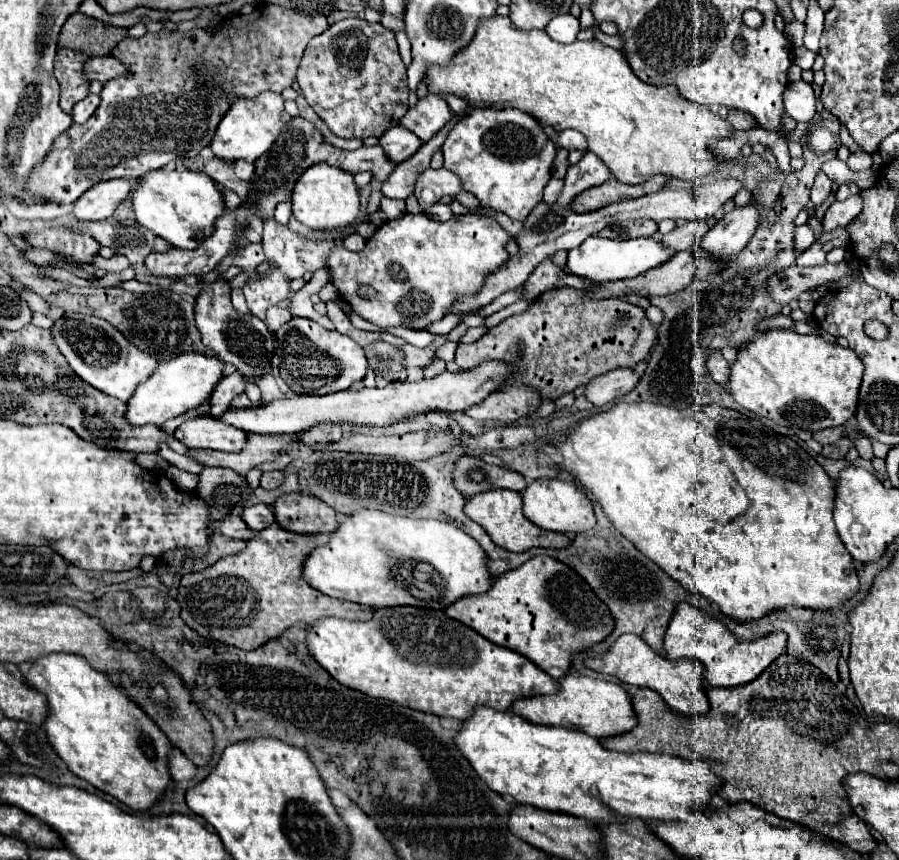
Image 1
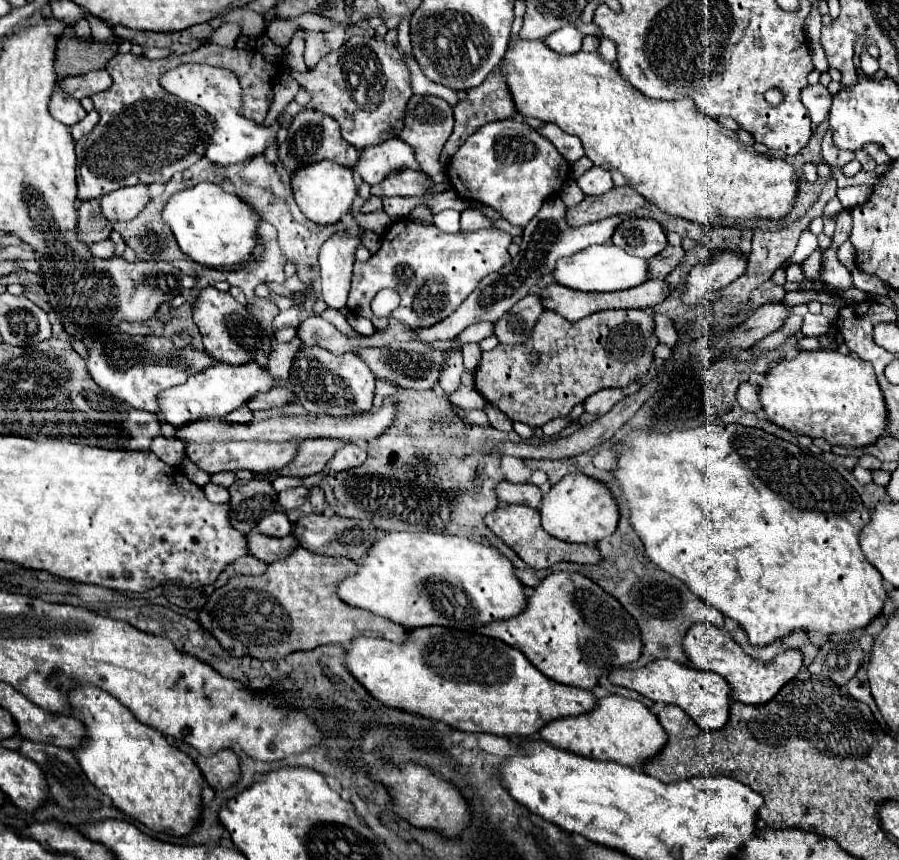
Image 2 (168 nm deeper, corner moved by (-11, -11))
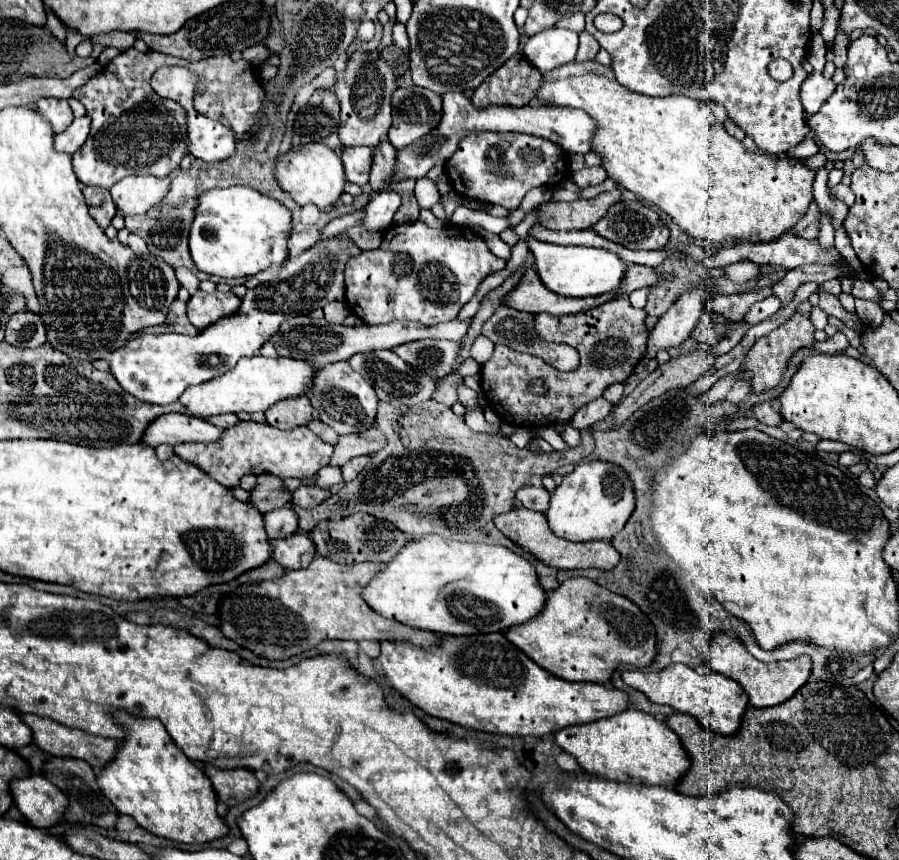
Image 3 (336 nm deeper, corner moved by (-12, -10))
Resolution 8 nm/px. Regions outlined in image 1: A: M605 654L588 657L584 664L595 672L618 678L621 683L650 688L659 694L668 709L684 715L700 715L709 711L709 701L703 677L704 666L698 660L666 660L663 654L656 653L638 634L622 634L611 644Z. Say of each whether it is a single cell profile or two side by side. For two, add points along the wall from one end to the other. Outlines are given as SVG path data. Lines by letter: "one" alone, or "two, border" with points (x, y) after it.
A: one

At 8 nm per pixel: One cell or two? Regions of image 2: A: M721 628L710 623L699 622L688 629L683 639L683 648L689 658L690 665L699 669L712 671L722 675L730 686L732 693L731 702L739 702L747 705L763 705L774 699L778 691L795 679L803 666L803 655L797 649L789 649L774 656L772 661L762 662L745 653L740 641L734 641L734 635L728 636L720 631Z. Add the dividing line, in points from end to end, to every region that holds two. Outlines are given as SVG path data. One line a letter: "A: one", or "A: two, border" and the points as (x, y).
A: one

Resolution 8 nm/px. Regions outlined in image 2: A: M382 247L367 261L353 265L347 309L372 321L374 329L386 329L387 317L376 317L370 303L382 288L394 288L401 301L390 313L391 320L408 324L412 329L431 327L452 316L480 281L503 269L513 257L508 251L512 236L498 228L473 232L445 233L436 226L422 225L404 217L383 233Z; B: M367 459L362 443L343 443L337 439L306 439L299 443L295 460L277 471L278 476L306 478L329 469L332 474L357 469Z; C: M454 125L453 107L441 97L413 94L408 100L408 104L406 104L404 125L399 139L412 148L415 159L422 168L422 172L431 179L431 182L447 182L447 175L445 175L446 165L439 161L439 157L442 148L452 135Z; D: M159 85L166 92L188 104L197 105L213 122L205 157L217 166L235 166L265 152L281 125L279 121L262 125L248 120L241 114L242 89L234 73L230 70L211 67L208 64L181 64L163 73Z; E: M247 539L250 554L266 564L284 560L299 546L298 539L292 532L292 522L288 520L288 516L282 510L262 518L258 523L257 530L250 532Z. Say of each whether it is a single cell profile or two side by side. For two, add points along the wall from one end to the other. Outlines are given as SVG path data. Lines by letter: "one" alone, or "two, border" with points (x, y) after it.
A: one
B: two, border (345, 444), (328, 461), (327, 467)
C: one
D: one
E: two, border (256, 531), (267, 536), (277, 537), (292, 534)

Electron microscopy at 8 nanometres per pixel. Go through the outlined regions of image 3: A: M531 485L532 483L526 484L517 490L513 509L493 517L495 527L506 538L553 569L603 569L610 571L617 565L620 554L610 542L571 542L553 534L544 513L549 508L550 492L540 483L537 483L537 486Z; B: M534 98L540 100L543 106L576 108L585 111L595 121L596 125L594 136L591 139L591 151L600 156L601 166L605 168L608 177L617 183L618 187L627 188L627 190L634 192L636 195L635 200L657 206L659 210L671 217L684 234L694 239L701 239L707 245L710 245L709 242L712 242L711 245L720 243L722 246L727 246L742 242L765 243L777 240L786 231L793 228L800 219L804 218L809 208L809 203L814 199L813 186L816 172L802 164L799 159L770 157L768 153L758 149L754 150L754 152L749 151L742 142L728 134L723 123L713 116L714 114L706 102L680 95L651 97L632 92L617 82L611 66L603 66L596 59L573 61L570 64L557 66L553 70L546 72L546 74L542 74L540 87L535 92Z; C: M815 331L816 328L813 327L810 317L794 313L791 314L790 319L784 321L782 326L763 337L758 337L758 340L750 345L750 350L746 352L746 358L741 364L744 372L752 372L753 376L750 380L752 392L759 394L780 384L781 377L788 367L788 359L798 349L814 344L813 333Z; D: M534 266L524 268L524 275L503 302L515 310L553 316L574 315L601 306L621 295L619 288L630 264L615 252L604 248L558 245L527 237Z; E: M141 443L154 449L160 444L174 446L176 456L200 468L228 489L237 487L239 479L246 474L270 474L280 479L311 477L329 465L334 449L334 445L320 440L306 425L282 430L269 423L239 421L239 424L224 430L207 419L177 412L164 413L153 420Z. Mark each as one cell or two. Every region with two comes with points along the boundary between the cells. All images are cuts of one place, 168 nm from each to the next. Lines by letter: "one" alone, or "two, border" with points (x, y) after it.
A: two, border (515, 504), (521, 504), (524, 507), (536, 509), (543, 513)
B: one
C: one
D: two, border (534, 265), (540, 280), (560, 295), (584, 298), (588, 295), (618, 291)
E: two, border (224, 430), (214, 441), (185, 442), (179, 443), (174, 447)

